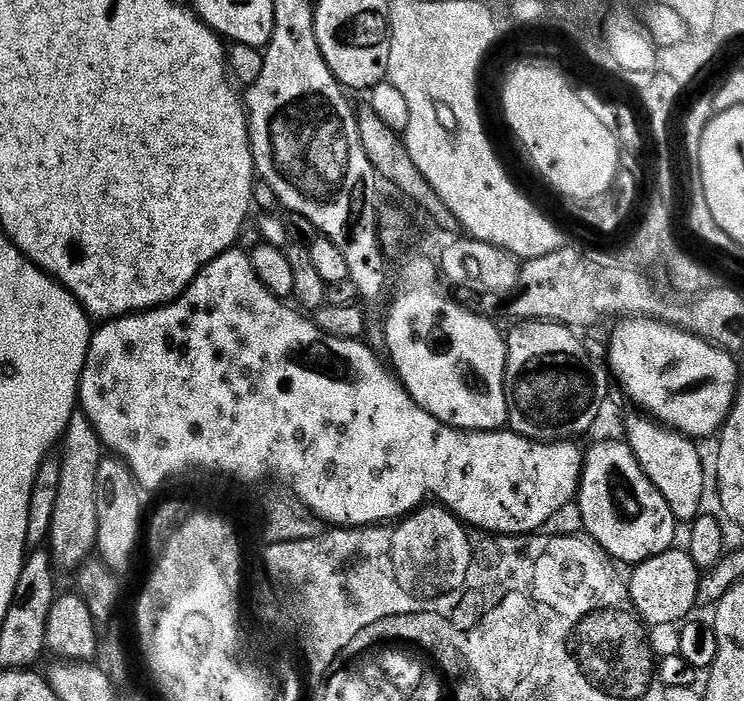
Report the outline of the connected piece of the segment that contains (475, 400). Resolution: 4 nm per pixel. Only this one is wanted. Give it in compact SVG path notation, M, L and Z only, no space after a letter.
M400 296L392 304L388 312L388 325L384 328L384 338L388 342L388 350L392 354L391 365L399 376L404 388L419 402L431 416L438 418L444 424L451 424L454 428L463 428L470 432L494 432L505 427L508 420L508 408L510 412L510 388L508 375L508 341L505 333L499 332L490 321L444 296L420 296L415 300L412 296Z

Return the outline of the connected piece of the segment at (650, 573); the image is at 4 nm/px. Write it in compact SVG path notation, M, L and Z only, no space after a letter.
M687 550L663 552L635 565L631 572L628 589L640 619L645 625L653 626L660 623L679 625L691 617L688 615L691 614L692 608L697 607L696 599L702 569L697 566Z

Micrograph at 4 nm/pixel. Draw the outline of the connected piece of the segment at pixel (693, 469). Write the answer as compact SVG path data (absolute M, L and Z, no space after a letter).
M636 414L628 420L628 436L626 442L632 453L638 458L642 470L654 482L654 486L666 498L672 507L677 521L691 522L701 515L704 504L704 460L689 437L683 432L675 431L655 420L647 414Z

